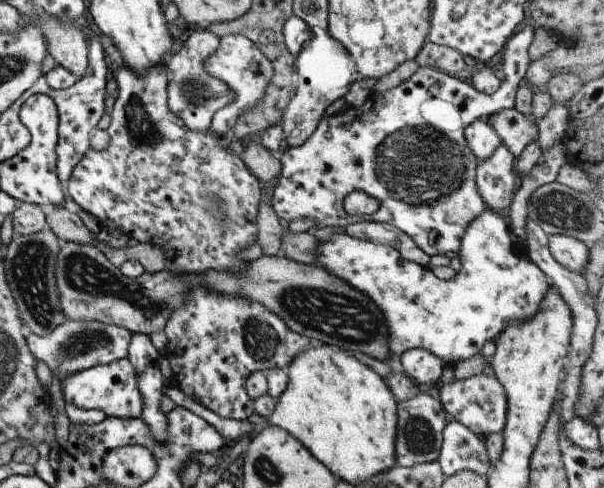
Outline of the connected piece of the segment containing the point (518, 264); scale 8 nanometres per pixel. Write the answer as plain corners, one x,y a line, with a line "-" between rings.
486,208
465,229
458,256
461,269
453,279
447,281
435,277
426,266
403,259
393,247
351,237
346,232
333,235
327,242
321,241
314,257
317,257
315,263
320,267
326,267
331,275
345,279
353,289
359,289
363,295
371,297
376,307
381,307
389,323
387,347
391,351
391,359
399,361
405,351
422,348
453,368
457,363
479,354
487,341
497,343
499,335
503,335
503,329
509,323
523,323
527,319
533,319
539,313
539,307
551,287
539,267
514,252
511,233
508,217

